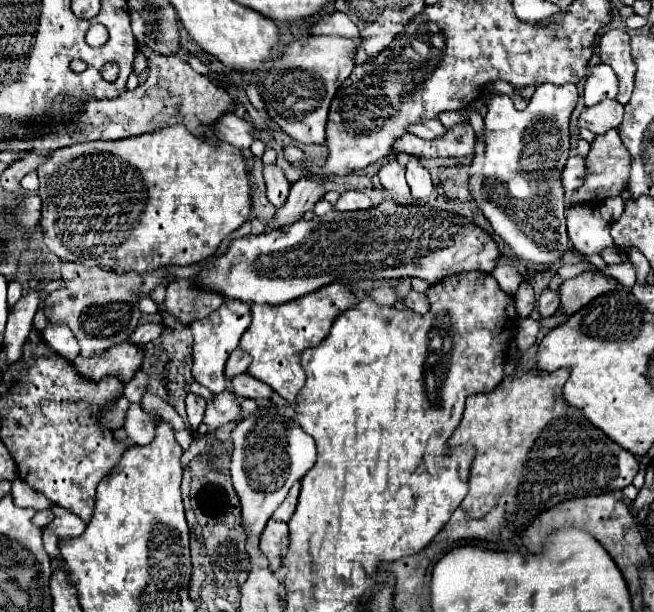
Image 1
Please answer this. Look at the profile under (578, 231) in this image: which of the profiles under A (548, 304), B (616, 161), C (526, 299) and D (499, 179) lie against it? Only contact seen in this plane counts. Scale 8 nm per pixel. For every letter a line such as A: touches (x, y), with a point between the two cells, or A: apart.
A: apart
B: touches (584, 203)
C: apart
D: touches (566, 227)

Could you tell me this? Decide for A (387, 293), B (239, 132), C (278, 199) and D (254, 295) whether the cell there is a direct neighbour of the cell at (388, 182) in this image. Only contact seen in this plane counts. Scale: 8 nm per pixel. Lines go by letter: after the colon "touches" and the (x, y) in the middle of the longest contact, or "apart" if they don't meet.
A: apart
B: apart
C: apart
D: touches (400, 202)

